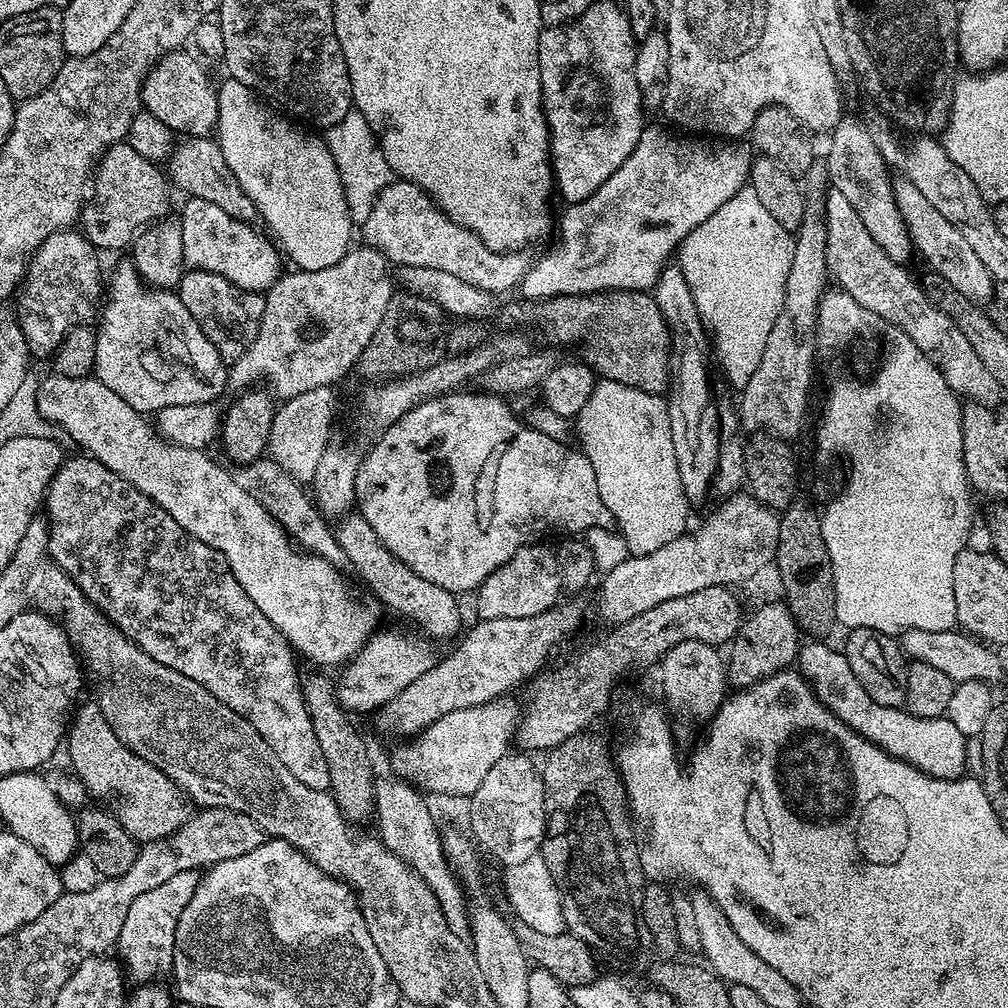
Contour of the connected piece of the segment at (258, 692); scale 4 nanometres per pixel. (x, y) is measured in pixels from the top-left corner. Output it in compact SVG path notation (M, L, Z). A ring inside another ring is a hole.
M87 454L76 455L80 456L74 457L73 460L68 458L63 461L60 469L54 473L49 482L43 498L42 508L48 521L47 555L52 560L51 563L68 573L68 577L76 581L84 597L95 608L99 608L117 630L126 634L128 640L135 640L141 650L150 654L150 658L154 658L154 662L162 662L162 666L170 666L174 670L186 674L186 678L194 678L194 682L203 684L210 690L210 694L214 694L214 698L237 709L240 715L246 717L253 724L258 730L258 734L262 734L262 738L266 738L270 750L274 750L274 754L278 754L278 758L282 758L282 766L286 766L286 770L297 774L305 774L304 772L327 773L327 760L323 757L321 747L318 746L314 726L311 725L311 716L304 701L302 676L296 673L297 653L289 644L288 639L272 625L270 618L266 618L266 614L262 614L262 610L258 610L258 606L254 606L254 602L248 597L246 590L242 590L238 578L234 578L234 574L228 569L224 555L214 551L210 546L206 546L201 540L196 540L186 530L182 530L182 526L178 526L178 522L174 522L174 518L170 518L170 514L166 514L166 510L162 510L162 506L158 506L150 497L142 494L142 490L138 490L130 482L126 482L121 476L114 474L106 466L102 466L102 462L92 459Z

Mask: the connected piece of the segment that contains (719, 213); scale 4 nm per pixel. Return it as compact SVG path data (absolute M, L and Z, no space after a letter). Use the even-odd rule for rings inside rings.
M751 186L740 188L730 202L718 206L718 210L714 210L714 214L710 214L702 226L690 230L690 234L680 243L678 263L682 274L686 274L690 294L694 294L694 306L711 339L720 343L719 365L721 362L737 382L748 380L762 362L770 328L782 310L786 278L790 275L790 262L794 262L795 245L793 233L784 229L762 206L761 199Z

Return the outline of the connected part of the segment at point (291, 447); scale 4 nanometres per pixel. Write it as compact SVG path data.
M331 387L302 390L302 394L283 401L274 414L274 422L270 426L267 455L295 480L311 482L314 478L314 470L318 470L318 462L322 462L322 450L326 450L328 441L334 435L332 423L336 420L336 396L332 392L335 391Z

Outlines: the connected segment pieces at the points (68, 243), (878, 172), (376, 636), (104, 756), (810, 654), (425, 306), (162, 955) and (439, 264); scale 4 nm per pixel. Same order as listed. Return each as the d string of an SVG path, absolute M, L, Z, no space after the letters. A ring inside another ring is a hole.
M71 228L52 234L29 260L15 297L14 311L33 355L53 355L65 334L76 325L87 323L95 308L97 311L104 292L97 256L97 249L87 237Z
M848 114L836 124L827 140L828 184L835 192L844 195L846 202L850 202L850 206L854 206L854 210L858 210L858 218L862 218L867 232L874 238L874 242L878 242L878 246L882 246L882 250L886 250L886 258L907 265L908 259L914 256L912 238L908 233L906 222L902 222L902 214L898 210L892 189L894 180L878 150L873 129L868 129L862 121L855 120L851 114Z
M386 630L373 633L371 639L353 656L340 680L337 679L337 697L349 713L379 711L386 702L392 701L427 670L432 670L442 658L435 641L423 633L414 636L402 630Z
M94 702L81 703L75 709L66 728L66 748L71 771L76 779L84 783L85 793L112 800L114 815L137 842L161 840L174 834L183 826L186 819L184 807L190 804L189 797L180 791L172 779L162 770L150 766L134 754L110 730L106 718L100 713L100 707ZM80 708L80 709L79 709ZM76 716L76 717L75 717Z
M828 644L822 645L821 648L801 647L798 671L811 684L812 692L818 699L838 718L842 718L842 722L846 722L850 730L874 742L890 755L922 770L928 776L955 780L965 773L968 738L962 734L955 719L945 715L938 718L918 718L904 708L881 706L880 703L874 702L874 698L870 698L870 694L866 694L866 686L858 682L858 674L850 670L848 660L839 661L840 680L836 680L836 656L838 660L837 649L835 652Z
M397 291L390 298L390 306L386 306L386 314L382 314L382 322L378 322L378 330L374 330L374 338L370 338L358 358L355 375L370 380L366 382L376 382L381 378L409 376L434 366L434 362L449 355L449 327L446 313L437 304L413 292Z
M196 870L179 872L174 874L174 878L166 878L166 882L154 886L154 890L138 894L138 898L130 902L130 910L126 910L126 922L122 922L118 956L124 972L131 979L133 976L137 985L155 981L163 972L164 975L171 973L176 923L178 918L182 918L182 910L186 910L186 902L194 898L194 890L200 885L200 878L201 873Z
M393 179L378 194L374 210L366 218L362 232L369 245L387 256L393 265L409 268L426 266L430 270L446 270L486 290L503 294L517 287L530 267L528 252L495 252L475 232L458 226L416 184L409 180Z

